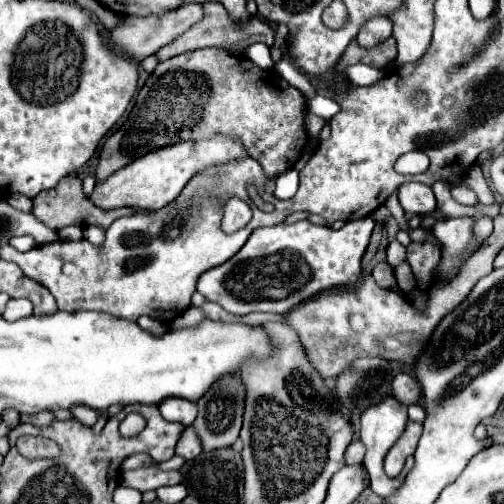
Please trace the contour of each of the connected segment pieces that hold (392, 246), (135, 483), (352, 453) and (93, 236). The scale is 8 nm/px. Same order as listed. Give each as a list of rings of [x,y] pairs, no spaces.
[[[390,242],[386,254],[388,254],[388,264],[392,268],[396,268],[398,264],[402,264],[406,260],[406,248],[400,242]]]
[[[152,462],[150,466],[142,466],[136,470],[128,470],[122,474],[122,484],[136,488],[140,492],[146,490],[158,490],[162,486],[170,486],[170,484],[180,484],[182,480],[182,472],[180,470],[160,470],[160,466],[156,462]]]
[[[354,440],[348,448],[346,448],[346,464],[362,464],[366,448],[362,440]]]
[[[88,226],[88,228],[84,228],[84,238],[90,244],[102,244],[104,242],[104,230],[96,228],[96,226]]]

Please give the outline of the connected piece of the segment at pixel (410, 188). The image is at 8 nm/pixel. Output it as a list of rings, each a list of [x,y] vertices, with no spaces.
[[[406,182],[398,188],[398,200],[406,214],[430,214],[436,208],[436,198],[430,186]]]

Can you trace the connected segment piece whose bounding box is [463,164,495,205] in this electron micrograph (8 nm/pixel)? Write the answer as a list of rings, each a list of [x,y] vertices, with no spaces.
[[[474,164],[468,169],[463,181],[476,193],[479,203],[483,205],[495,203],[494,195],[478,164]]]

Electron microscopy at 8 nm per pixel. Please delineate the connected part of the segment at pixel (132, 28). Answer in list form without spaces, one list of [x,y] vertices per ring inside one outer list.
[[[188,4],[184,8],[178,8],[174,12],[166,12],[160,16],[154,16],[154,14],[150,14],[150,16],[122,16],[120,22],[112,30],[108,30],[108,38],[116,50],[122,50],[134,62],[140,62],[146,56],[152,56],[164,44],[172,42],[180,32],[188,30],[196,20],[200,20],[200,16],[202,16],[200,4]]]

